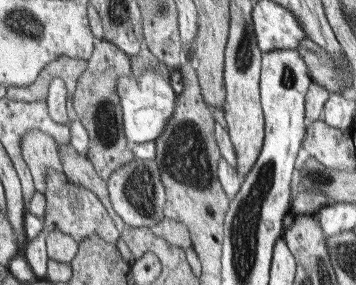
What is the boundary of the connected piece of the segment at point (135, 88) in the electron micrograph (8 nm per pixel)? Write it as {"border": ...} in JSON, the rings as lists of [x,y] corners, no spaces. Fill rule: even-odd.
{"border":[[[152,58],[152,61],[139,69],[140,76],[135,75],[135,70],[132,76],[123,75],[118,80],[117,94],[122,106],[122,124],[130,144],[143,144],[159,138],[173,116],[178,94],[169,84],[171,70],[160,60]]]}

